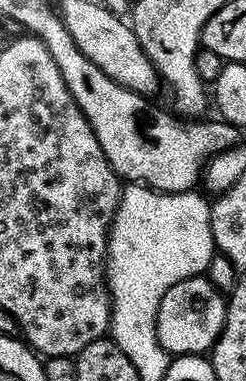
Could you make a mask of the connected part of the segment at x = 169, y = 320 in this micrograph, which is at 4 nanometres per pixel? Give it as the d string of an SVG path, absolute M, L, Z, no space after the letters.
M196 275L171 285L159 301L157 340L170 356L205 355L212 352L213 342L221 335L225 324L226 296L205 275Z

